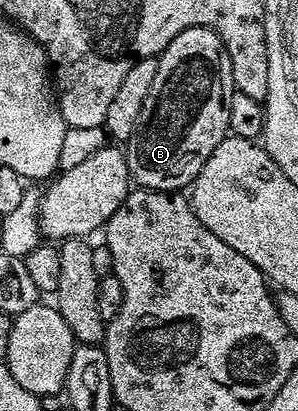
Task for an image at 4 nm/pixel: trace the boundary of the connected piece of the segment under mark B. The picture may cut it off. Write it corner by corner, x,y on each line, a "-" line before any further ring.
208,26
185,27
164,48
162,54
158,55
158,59
153,88
149,88
149,96
145,96
145,108
141,108
141,116
133,136
125,143
127,171
131,173
136,187
179,192
190,187
201,172
205,160
213,156
213,148
217,148
217,144
221,144
228,137
231,128
229,104
236,89
223,42

